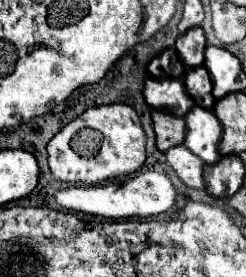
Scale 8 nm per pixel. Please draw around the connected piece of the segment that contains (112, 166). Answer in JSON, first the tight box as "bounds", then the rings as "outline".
{"bounds":[48,103,146,185],"outline":[[[124,103],[100,105],[70,121],[48,143],[48,165],[56,179],[92,185],[138,171],[146,161],[146,135],[138,113]]]}

